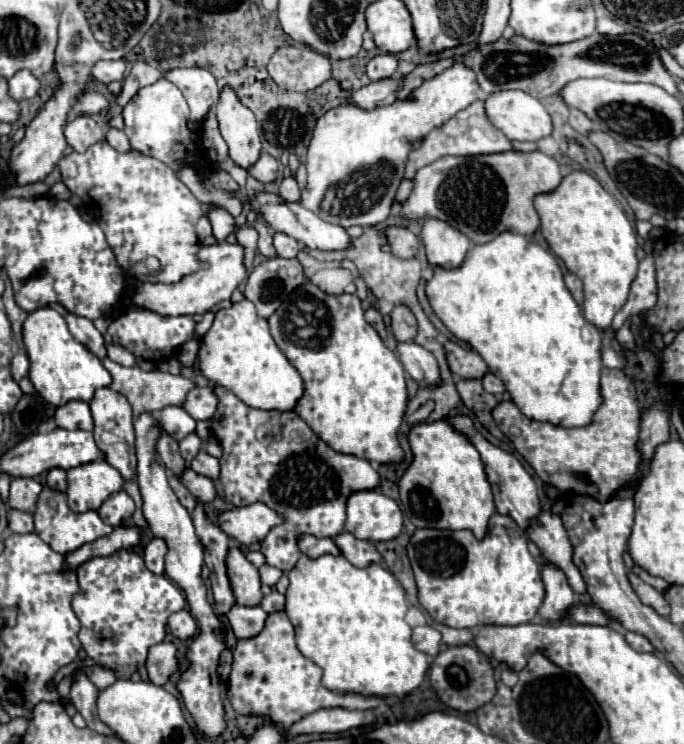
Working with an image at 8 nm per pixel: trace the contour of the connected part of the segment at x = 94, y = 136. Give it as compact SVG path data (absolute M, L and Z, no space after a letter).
M78 115L74 121L70 121L64 129L66 141L74 151L86 151L90 145L104 139L104 129L90 117L90 115Z

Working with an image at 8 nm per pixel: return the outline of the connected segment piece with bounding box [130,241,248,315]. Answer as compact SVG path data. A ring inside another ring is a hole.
M218 243L210 247L200 247L198 259L206 261L206 267L186 275L178 283L138 283L132 291L130 301L136 307L148 307L160 315L204 315L212 311L220 301L228 301L232 291L246 279L248 271L244 267L244 249L238 243Z

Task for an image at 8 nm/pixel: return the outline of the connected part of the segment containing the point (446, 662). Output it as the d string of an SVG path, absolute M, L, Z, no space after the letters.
M470 645L462 647L450 647L446 651L440 651L438 657L434 659L430 667L430 681L438 697L452 709L458 709L462 713L476 711L484 703L488 703L494 693L496 693L496 683L494 683L494 671L492 665L488 663L486 655Z

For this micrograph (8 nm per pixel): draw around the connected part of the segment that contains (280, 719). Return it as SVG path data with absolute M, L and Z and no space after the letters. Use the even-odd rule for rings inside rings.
M274 611L266 617L264 629L252 639L238 639L234 647L232 673L228 677L226 695L240 715L264 717L276 725L290 727L302 717L328 707L344 709L374 709L384 705L384 697L358 695L358 693L334 693L322 685L322 669L306 659L294 641L294 627L284 611Z

